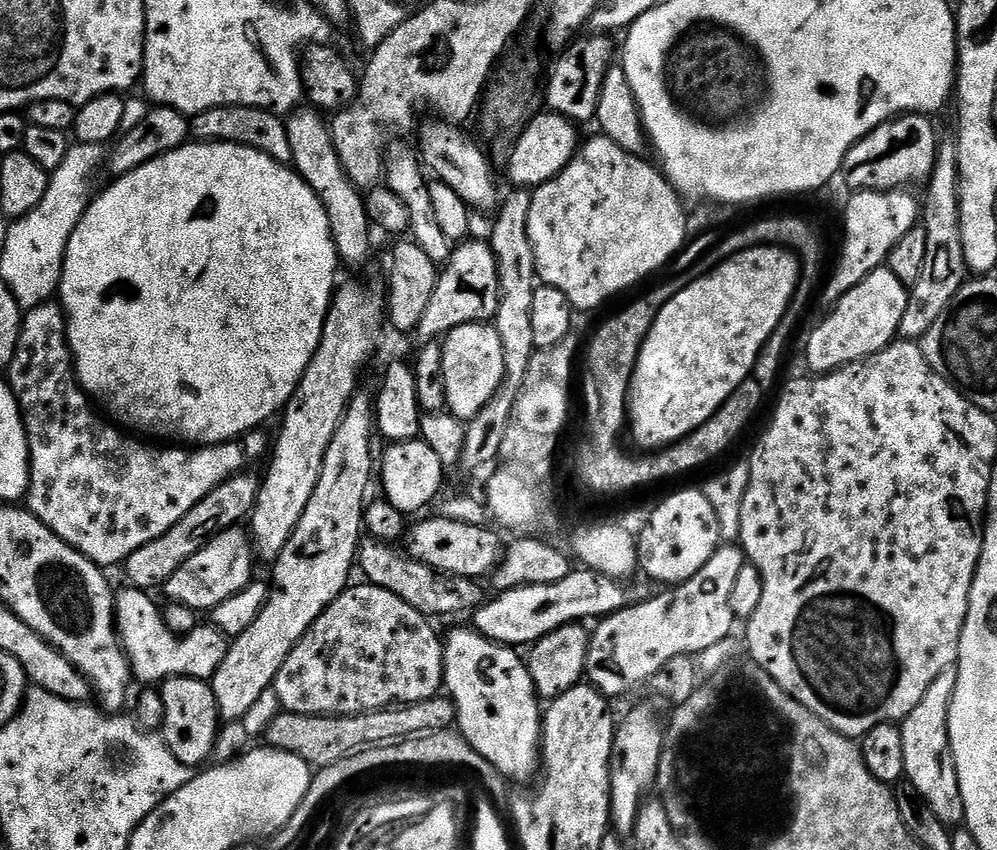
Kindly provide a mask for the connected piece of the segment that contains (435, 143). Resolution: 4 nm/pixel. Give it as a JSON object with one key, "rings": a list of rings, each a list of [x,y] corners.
{"rings":[[[439,118],[431,119],[426,121],[425,124],[423,121],[418,128],[418,133],[420,132],[418,152],[426,165],[427,171],[436,180],[446,182],[446,186],[450,186],[450,190],[454,190],[454,194],[458,194],[458,198],[462,198],[462,202],[466,202],[469,209],[476,211],[477,208],[480,212],[495,213],[501,203],[502,196],[501,193],[496,193],[496,180],[492,177],[494,164],[489,153],[487,156],[463,132],[465,130],[463,127],[450,124],[448,121]]]}

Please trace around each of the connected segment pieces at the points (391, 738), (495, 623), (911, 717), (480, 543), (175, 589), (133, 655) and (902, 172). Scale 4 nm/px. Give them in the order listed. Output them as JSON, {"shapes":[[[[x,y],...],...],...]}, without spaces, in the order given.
{"shapes":[[[[437,694],[431,700],[417,704],[405,704],[391,708],[380,708],[377,712],[363,712],[357,716],[315,716],[314,714],[294,714],[281,710],[262,735],[267,747],[277,748],[286,754],[302,758],[314,770],[329,768],[340,760],[362,752],[365,748],[375,748],[385,744],[399,744],[401,740],[415,740],[417,736],[429,736],[435,732],[449,731],[456,724],[456,705],[447,695]]],[[[573,570],[568,573],[562,582],[550,582],[546,586],[534,586],[523,584],[520,588],[511,588],[497,595],[497,600],[489,599],[480,605],[475,612],[471,613],[470,624],[481,636],[491,640],[494,644],[505,646],[531,646],[537,640],[541,640],[546,634],[558,630],[567,624],[579,624],[581,622],[599,621],[606,616],[612,616],[615,612],[621,612],[623,608],[633,603],[634,596],[627,588],[627,583],[615,580],[609,576],[601,576],[600,573],[591,570]]],[[[955,666],[942,670],[942,674],[938,674],[938,678],[930,682],[930,690],[922,694],[922,702],[918,702],[918,706],[914,706],[914,710],[910,710],[910,714],[899,725],[904,751],[903,775],[907,783],[912,784],[914,790],[924,799],[927,808],[947,826],[964,824],[962,790],[958,786],[956,763],[948,737],[950,706],[957,682],[958,670]]],[[[438,514],[434,520],[424,520],[413,528],[411,525],[403,537],[402,544],[405,544],[403,547],[411,560],[422,562],[448,576],[487,577],[500,567],[506,551],[505,545],[500,545],[501,533],[491,532],[490,529],[488,526],[452,521]]],[[[237,526],[220,532],[169,578],[162,589],[163,595],[168,595],[167,599],[177,604],[185,604],[197,610],[211,610],[226,598],[241,592],[250,583],[254,576],[252,560],[254,561],[252,541],[243,527]]],[[[131,586],[125,589],[125,592],[117,591],[114,596],[116,633],[120,635],[120,644],[128,655],[133,677],[141,680],[144,686],[170,680],[173,676],[211,681],[218,666],[222,666],[222,658],[226,658],[229,637],[211,626],[197,626],[188,636],[175,636],[166,626],[161,605],[156,605],[147,591]]],[[[905,114],[880,124],[851,148],[844,159],[842,180],[852,190],[900,190],[927,181],[936,161],[936,128],[924,114]]]]}

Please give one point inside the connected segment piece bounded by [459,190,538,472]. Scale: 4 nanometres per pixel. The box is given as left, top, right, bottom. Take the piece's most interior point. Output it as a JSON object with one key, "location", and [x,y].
{"location":[483,436]}

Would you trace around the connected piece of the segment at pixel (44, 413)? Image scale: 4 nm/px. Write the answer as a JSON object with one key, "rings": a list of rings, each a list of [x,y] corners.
{"rings":[[[56,302],[39,304],[23,313],[18,350],[14,350],[6,379],[16,396],[28,439],[30,475],[27,511],[33,512],[59,540],[101,566],[123,565],[128,556],[138,550],[138,546],[146,546],[146,542],[162,538],[162,534],[166,534],[170,526],[182,522],[182,518],[186,518],[186,514],[190,514],[190,510],[194,510],[206,494],[222,486],[222,482],[231,476],[241,475],[248,456],[260,456],[264,452],[264,440],[256,436],[260,434],[249,435],[243,441],[244,448],[240,442],[196,446],[191,450],[184,446],[147,448],[131,440],[136,438],[125,434],[107,419],[99,420],[97,409],[76,379],[72,351],[68,349],[68,321],[63,307]]]}

